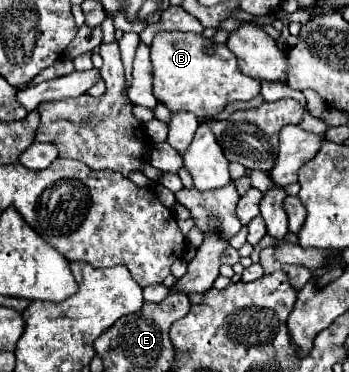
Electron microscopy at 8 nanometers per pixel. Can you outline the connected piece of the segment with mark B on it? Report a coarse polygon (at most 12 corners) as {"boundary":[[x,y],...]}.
{"boundary":[[195,32],[151,42],[153,96],[175,112],[215,116],[251,100],[225,44]]}

